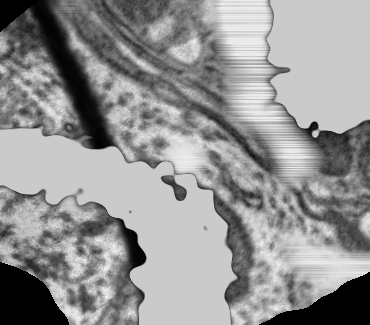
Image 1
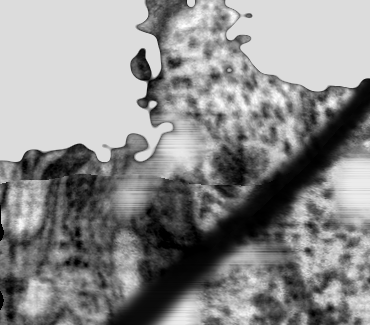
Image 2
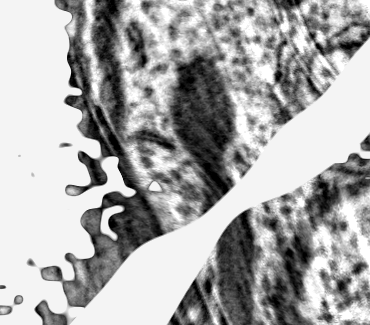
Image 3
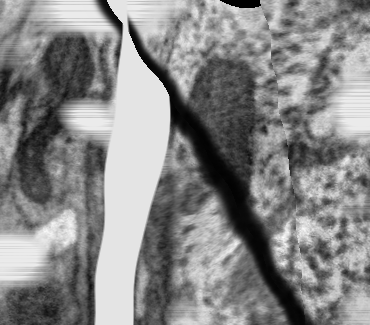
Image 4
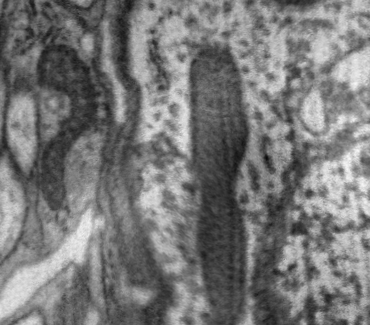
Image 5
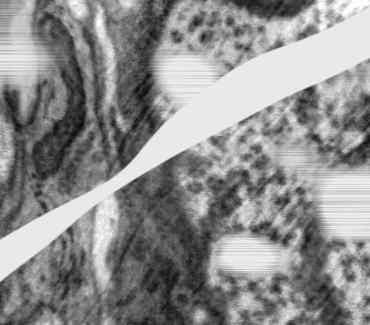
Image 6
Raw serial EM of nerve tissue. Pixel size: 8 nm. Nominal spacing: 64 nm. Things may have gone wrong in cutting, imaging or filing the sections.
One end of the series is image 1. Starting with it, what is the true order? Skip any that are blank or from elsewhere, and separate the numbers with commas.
1, 4, 5, 3, 2, 6

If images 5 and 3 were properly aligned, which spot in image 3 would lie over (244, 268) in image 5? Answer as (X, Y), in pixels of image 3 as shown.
(252, 272)

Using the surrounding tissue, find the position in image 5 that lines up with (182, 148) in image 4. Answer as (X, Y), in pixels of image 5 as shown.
(134, 150)

